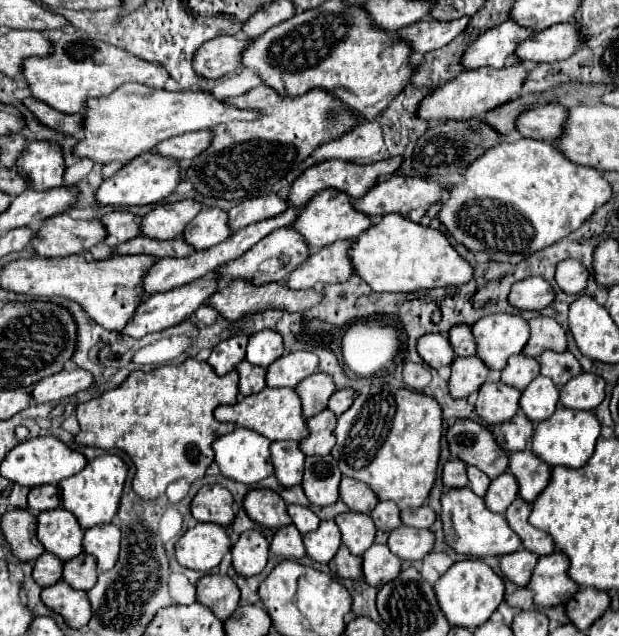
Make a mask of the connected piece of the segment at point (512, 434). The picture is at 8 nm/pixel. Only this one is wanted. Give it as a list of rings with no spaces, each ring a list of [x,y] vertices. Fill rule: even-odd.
[[[517,413],[511,421],[501,425],[499,445],[509,453],[523,451],[523,449],[527,449],[531,435],[533,435],[533,423],[529,423],[529,419],[525,419],[525,415]]]

